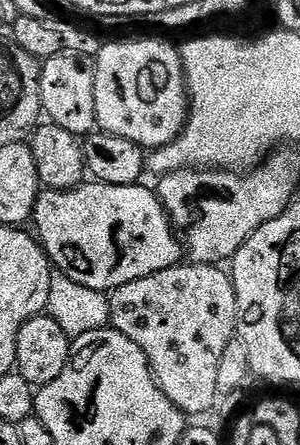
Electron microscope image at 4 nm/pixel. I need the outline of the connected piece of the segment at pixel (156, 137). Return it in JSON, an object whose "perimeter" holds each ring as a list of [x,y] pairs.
{"perimeter":[[[142,38],[139,42],[110,42],[96,55],[96,120],[104,134],[132,140],[153,152],[182,135],[190,118],[190,95],[177,45]]]}

